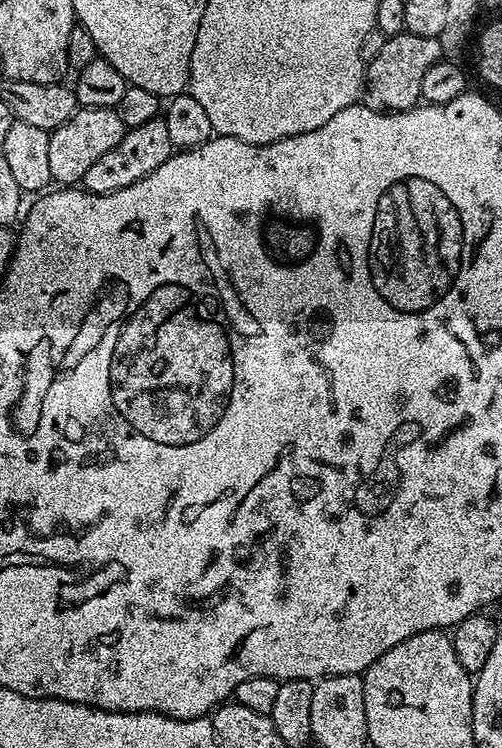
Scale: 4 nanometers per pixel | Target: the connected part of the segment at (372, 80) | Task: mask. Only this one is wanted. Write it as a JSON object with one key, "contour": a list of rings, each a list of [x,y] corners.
{"contour":[[[405,31],[387,37],[381,52],[366,64],[362,89],[364,107],[376,112],[407,112],[409,108],[417,107],[421,103],[422,74],[426,74],[426,70],[441,58],[437,38],[422,38]]]}

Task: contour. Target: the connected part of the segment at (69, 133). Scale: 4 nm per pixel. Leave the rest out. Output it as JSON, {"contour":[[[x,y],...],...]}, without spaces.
{"contour":[[[77,107],[76,112],[65,124],[58,126],[50,134],[50,174],[60,186],[76,186],[83,181],[86,170],[102,158],[102,154],[114,150],[122,142],[125,134],[122,118],[118,118],[115,108]]]}

